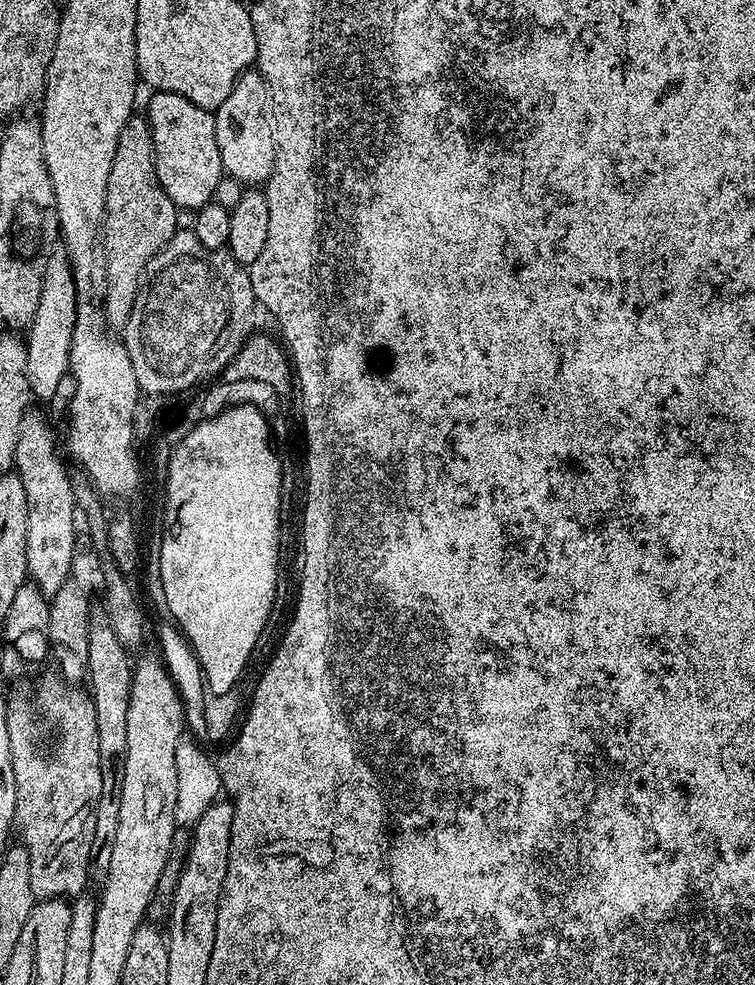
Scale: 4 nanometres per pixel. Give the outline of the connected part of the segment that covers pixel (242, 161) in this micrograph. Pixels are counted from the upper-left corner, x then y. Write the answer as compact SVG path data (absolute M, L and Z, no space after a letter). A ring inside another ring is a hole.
M259 70L243 72L214 115L214 134L225 173L243 186L267 185L276 161L276 121L270 86L263 74Z

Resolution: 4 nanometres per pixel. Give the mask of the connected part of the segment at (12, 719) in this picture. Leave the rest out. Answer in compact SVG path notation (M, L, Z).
M59 675L48 676L36 684L33 692L20 688L8 697L8 713L6 714L6 730L10 730L10 758L14 766L14 786L16 787L16 821L15 831L19 843L23 844L26 854L30 856L30 890L37 901L55 900L57 898L75 898L85 891L90 883L89 864L91 862L91 843L94 841L95 808L102 793L101 759L98 756L98 725L95 721L95 706L91 695L75 683L61 678Z

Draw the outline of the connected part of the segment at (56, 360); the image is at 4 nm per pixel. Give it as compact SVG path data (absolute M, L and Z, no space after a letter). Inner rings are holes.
M53 251L46 259L46 270L42 278L42 294L38 294L38 310L26 332L30 390L37 401L51 402L58 382L63 376L69 375L68 359L74 338L79 297L79 294L76 293L76 276L72 273L71 260L63 251Z

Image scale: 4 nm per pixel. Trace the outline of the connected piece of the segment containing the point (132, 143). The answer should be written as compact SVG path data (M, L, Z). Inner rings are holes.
M134 114L122 126L114 166L106 186L106 210L102 229L102 307L109 329L123 330L140 292L146 266L178 231L178 209L158 182L152 131L143 115Z

